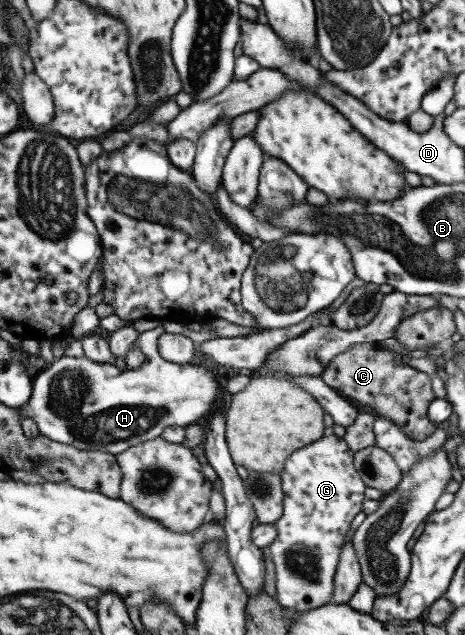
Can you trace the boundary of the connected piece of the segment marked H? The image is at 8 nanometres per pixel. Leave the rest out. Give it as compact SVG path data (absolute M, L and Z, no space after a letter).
M157 323L155 325L150 325L145 331L139 333L138 339L136 339L136 344L138 348L144 354L144 363L136 369L124 368L120 369L113 362L108 363L96 363L91 359L88 359L86 356L82 357L70 357L62 356L61 358L54 360L49 366L43 366L39 372L34 374L33 377L33 392L31 393L30 399L27 401L27 404L24 407L17 408L19 411L19 418L22 420L30 419L34 420L40 433L43 436L49 437L58 443L65 443L66 445L71 445L76 449L83 449L84 451L100 451L106 453L113 453L115 456L123 451L126 451L129 447L133 445L138 445L143 441L150 441L155 437L158 437L164 433L164 430L167 427L172 427L173 425L180 426L190 426L193 421L200 419L202 415L210 414L217 406L222 406L224 393L227 392L226 388L222 387L218 382L218 378L214 376L214 373L210 371L209 367L204 365L194 365L194 364L175 364L171 361L166 361L158 353L158 339L165 332L165 328L162 324Z

